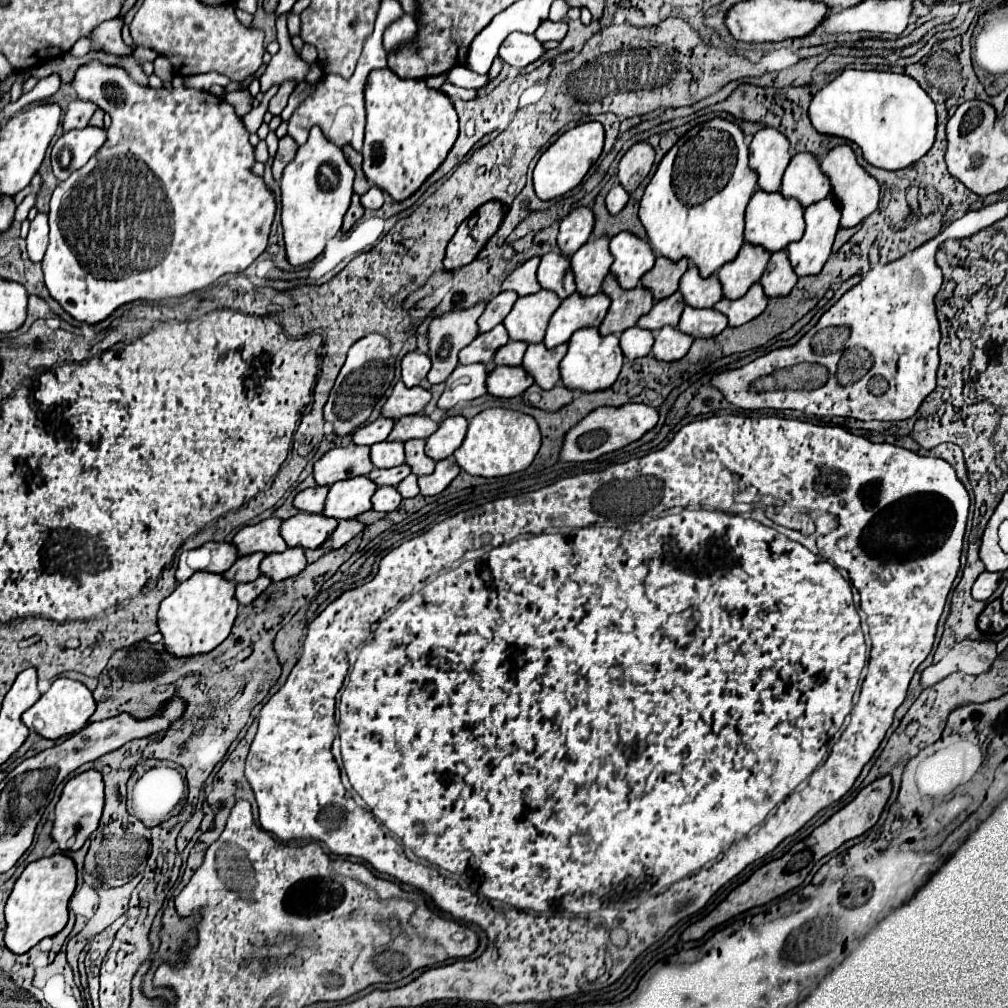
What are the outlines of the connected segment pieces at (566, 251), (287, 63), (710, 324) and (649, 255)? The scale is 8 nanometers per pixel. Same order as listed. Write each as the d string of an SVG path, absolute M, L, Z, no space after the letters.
M575 208L567 218L561 220L557 246L563 256L571 258L589 238L593 230L593 212L589 208Z
M287 14L279 16L277 20L277 42L281 50L271 58L267 64L267 70L259 78L261 82L261 92L265 94L273 84L281 84L285 80L303 80L305 74L309 72L309 64L305 64L299 56L295 56L295 50L289 42L289 32L287 32Z
M687 306L681 314L681 322L677 328L693 338L713 338L727 328L727 318L713 308L697 310Z
M621 232L611 238L609 252L615 258L611 274L617 278L623 290L631 290L639 284L641 276L655 264L655 256L647 240L641 240L629 232Z

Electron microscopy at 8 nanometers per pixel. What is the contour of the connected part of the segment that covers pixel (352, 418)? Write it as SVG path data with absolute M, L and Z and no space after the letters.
M369 334L355 342L347 354L347 362L343 364L337 382L329 394L329 400L325 404L325 420L333 426L333 432L337 436L351 434L357 430L373 412L373 406L379 396L385 394L385 390L393 382L395 372L395 356L391 354L391 344L381 334Z

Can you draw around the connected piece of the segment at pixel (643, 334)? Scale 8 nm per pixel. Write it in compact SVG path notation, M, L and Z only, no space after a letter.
M633 326L621 334L621 350L627 360L637 360L651 354L653 346L653 332L643 330L639 326Z

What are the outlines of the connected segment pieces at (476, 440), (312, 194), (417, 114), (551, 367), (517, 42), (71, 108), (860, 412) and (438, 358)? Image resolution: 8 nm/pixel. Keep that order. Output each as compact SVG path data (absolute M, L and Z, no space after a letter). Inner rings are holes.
M489 408L469 422L467 436L459 450L453 454L453 458L459 464L459 468L471 476L501 478L529 468L535 454L539 452L539 446L541 432L531 416L505 408Z
M315 126L309 132L305 146L297 150L295 160L285 168L281 178L281 222L287 262L301 266L313 262L327 242L341 230L343 216L353 196L355 172L347 164L343 150L331 144Z
M389 68L373 70L365 88L367 128L363 142L365 178L395 202L407 200L443 164L459 136L457 112L451 100L429 90L423 80L401 80Z
M529 344L525 358L523 358L523 368L533 376L535 384L541 390L551 390L559 382L559 364L563 356L567 354L567 344L561 344L553 350L547 350L545 344Z
M517 32L507 36L501 50L499 50L499 56L509 66L515 66L515 68L525 68L527 64L539 60L543 54L545 54L545 48L535 36L517 34Z
M73 100L67 106L67 112L63 116L63 130L81 130L89 124L93 112L97 110L97 106L93 102L85 102L85 100Z
M985 208L977 212L967 212L963 218L951 222L939 236L935 236L921 248L905 254L903 258L895 262L877 264L865 274L865 278L855 288L851 288L835 306L831 306L821 316L817 326L809 330L795 346L773 350L739 370L721 372L713 378L713 386L719 388L723 396L740 411L756 411L761 408L773 408L776 411L798 410L805 412L809 418L817 419L842 416L857 418L857 420L893 420L895 422L895 420L911 418L917 412L919 404L925 400L925 396L935 390L935 372L939 366L937 346L939 346L941 334L939 334L939 322L935 316L933 298L941 288L943 274L935 266L935 250L939 248L941 242L949 238L967 238L983 228L985 228ZM829 326L837 326L837 328L827 328ZM845 326L851 328L851 336L849 336L849 328ZM845 342L847 346L867 348L875 358L875 364L865 374L865 380L859 380L851 386L839 386L835 378L837 362L841 358L839 350L845 348ZM811 346L815 348L815 352L821 352L821 354L815 354ZM799 362L823 364L829 370L829 382L811 392L775 390L775 392L759 394L751 388L751 384L763 378L767 372L791 368ZM875 374L883 374L885 380L889 382L889 390L883 396L871 396L871 392L865 390L869 382L867 378Z
M485 302L469 310L453 310L441 318L433 318L429 326L429 358L431 372L429 384L441 384L457 368L457 354L477 338L477 318L481 316Z

